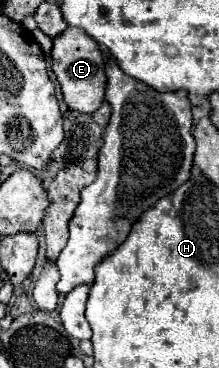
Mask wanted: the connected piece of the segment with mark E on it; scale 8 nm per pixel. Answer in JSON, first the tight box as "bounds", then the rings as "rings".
{"bounds":[52,28,106,114],"rings":[[[66,28],[52,46],[52,70],[60,82],[64,102],[70,110],[92,114],[104,102],[106,74],[104,74],[104,54],[98,44],[80,28]]]}

